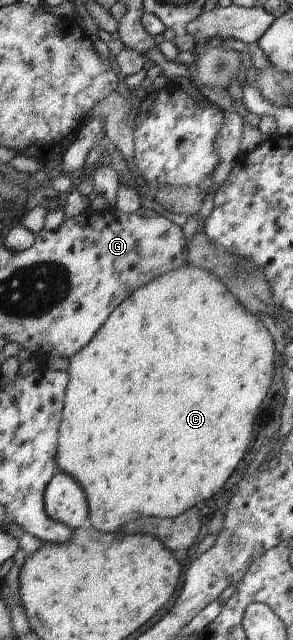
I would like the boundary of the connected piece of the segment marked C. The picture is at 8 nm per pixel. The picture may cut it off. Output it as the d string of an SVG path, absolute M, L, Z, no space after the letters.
M194 264L152 279L132 292L103 323L95 336L70 359L69 382L65 391L62 421L59 423L57 464L69 473L86 494L90 525L100 533L110 533L138 517L166 517L172 519L187 509L214 497L243 460L254 437L254 418L258 406L266 397L275 374L274 342L269 330L257 316L251 314L217 279L213 273Z

